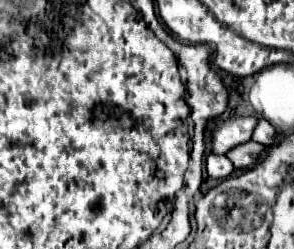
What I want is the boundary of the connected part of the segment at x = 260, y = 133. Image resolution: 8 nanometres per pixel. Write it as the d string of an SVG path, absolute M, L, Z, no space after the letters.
M259 120L257 128L253 130L253 140L263 144L263 146L271 146L273 144L273 136L275 136L275 128L267 120Z

